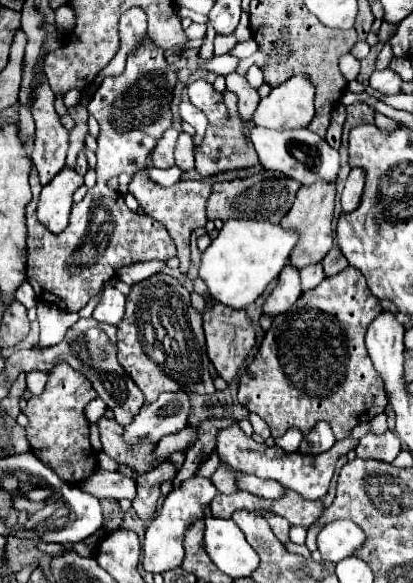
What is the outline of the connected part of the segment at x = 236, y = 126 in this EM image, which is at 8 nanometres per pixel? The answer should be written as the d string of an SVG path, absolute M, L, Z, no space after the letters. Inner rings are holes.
M225 90L223 96L225 96L225 106L227 106L229 114L227 114L227 122L221 128L221 134L211 134L211 126L209 126L205 136L203 136L203 142L199 146L195 146L195 164L197 164L197 172L203 178L215 176L215 174L227 172L227 170L251 168L251 166L255 166L259 162L255 150L245 142L243 122L241 122L239 114L237 114L237 96L233 92L229 92L229 90Z

